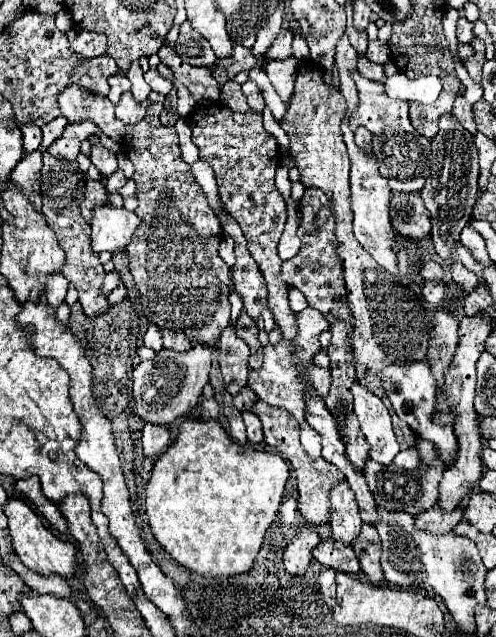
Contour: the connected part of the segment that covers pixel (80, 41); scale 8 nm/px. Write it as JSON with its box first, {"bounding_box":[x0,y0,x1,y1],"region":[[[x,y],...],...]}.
{"bounding_box":[66,28,106,58],"region":[[[70,28],[66,32],[70,40],[70,48],[84,58],[96,58],[106,54],[106,36],[98,32],[80,32],[80,28]]]}

